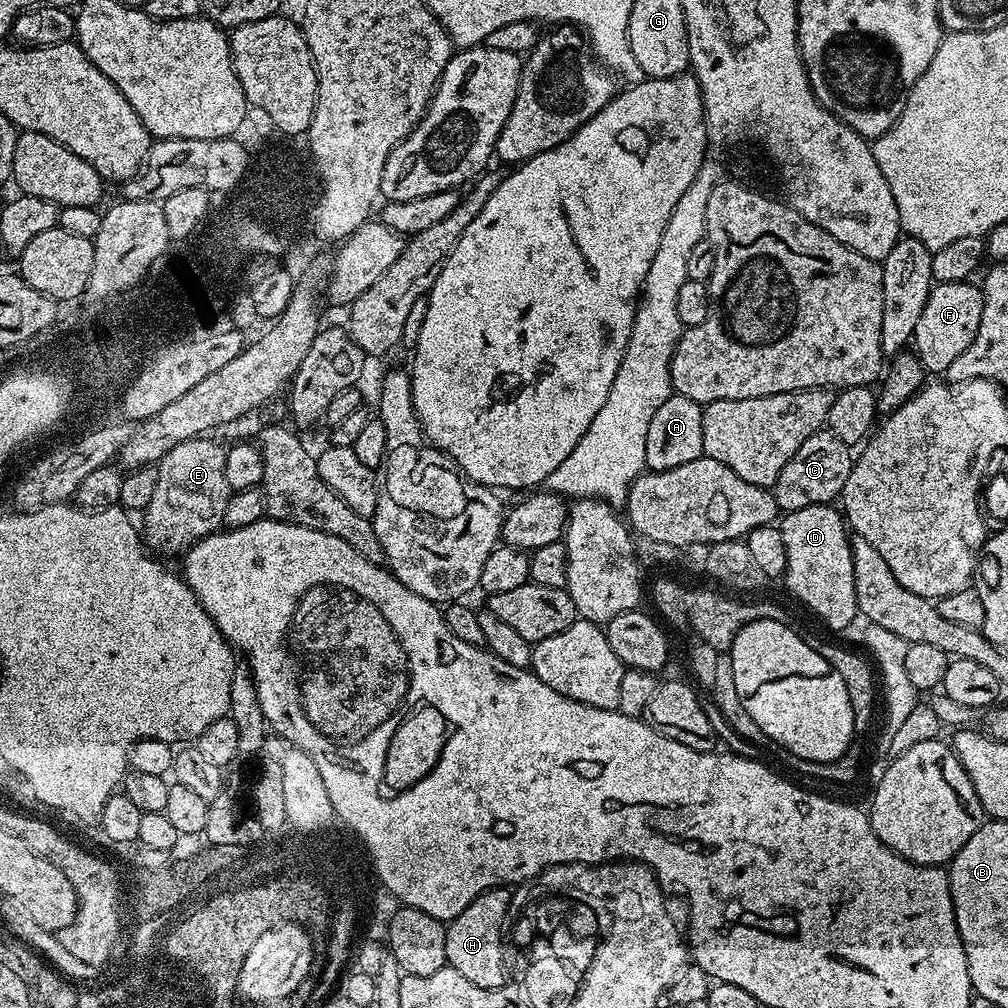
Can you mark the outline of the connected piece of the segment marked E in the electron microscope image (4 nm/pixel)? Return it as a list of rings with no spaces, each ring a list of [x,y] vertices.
[[[212,438],[187,440],[174,446],[174,450],[170,450],[170,454],[163,456],[155,467],[157,485],[154,489],[154,496],[142,512],[142,517],[144,517],[142,539],[149,549],[165,548],[168,552],[180,554],[197,544],[203,536],[211,536],[213,532],[221,531],[230,495],[224,473],[226,470],[225,445],[215,444]]]

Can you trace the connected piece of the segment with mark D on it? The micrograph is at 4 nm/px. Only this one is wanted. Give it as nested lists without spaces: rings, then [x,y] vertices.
[[[831,503],[803,506],[779,517],[778,527],[785,543],[786,564],[782,583],[821,620],[838,634],[854,618],[854,566],[850,532],[839,507]]]

